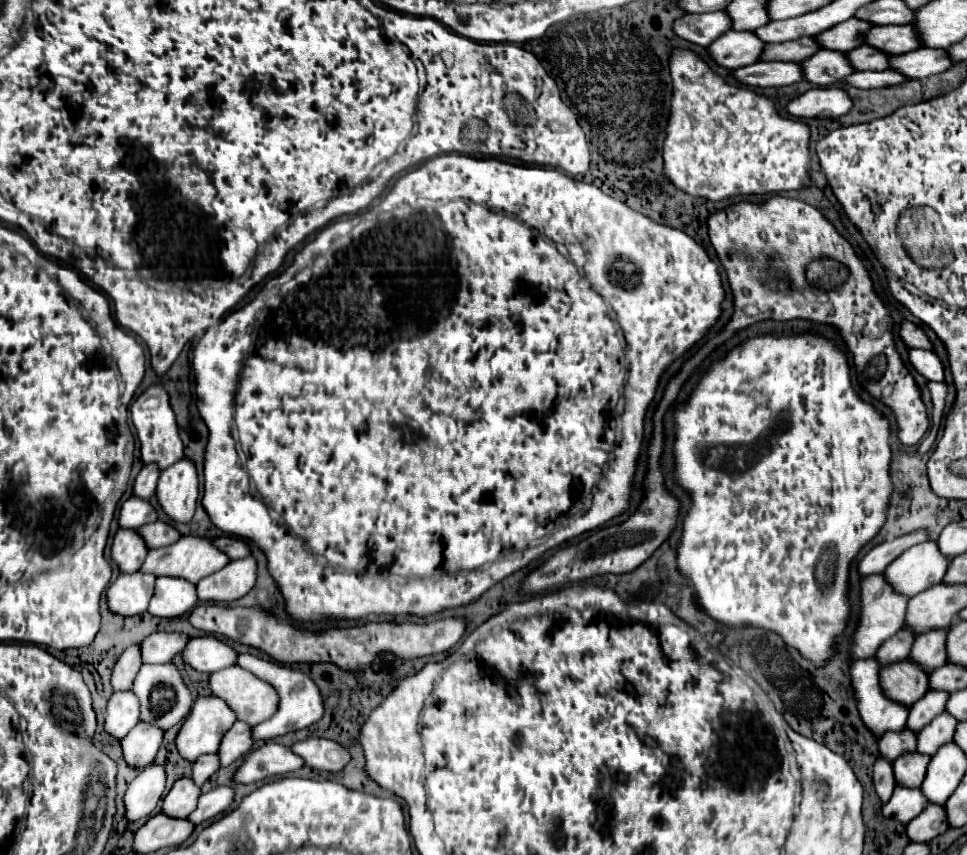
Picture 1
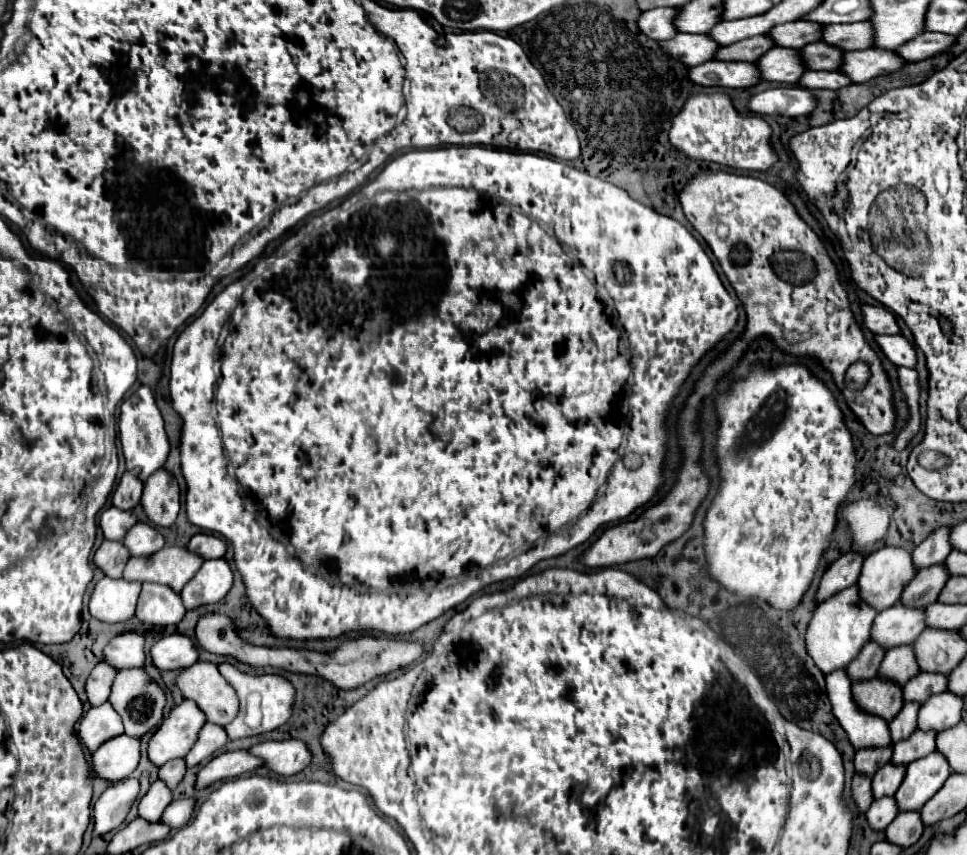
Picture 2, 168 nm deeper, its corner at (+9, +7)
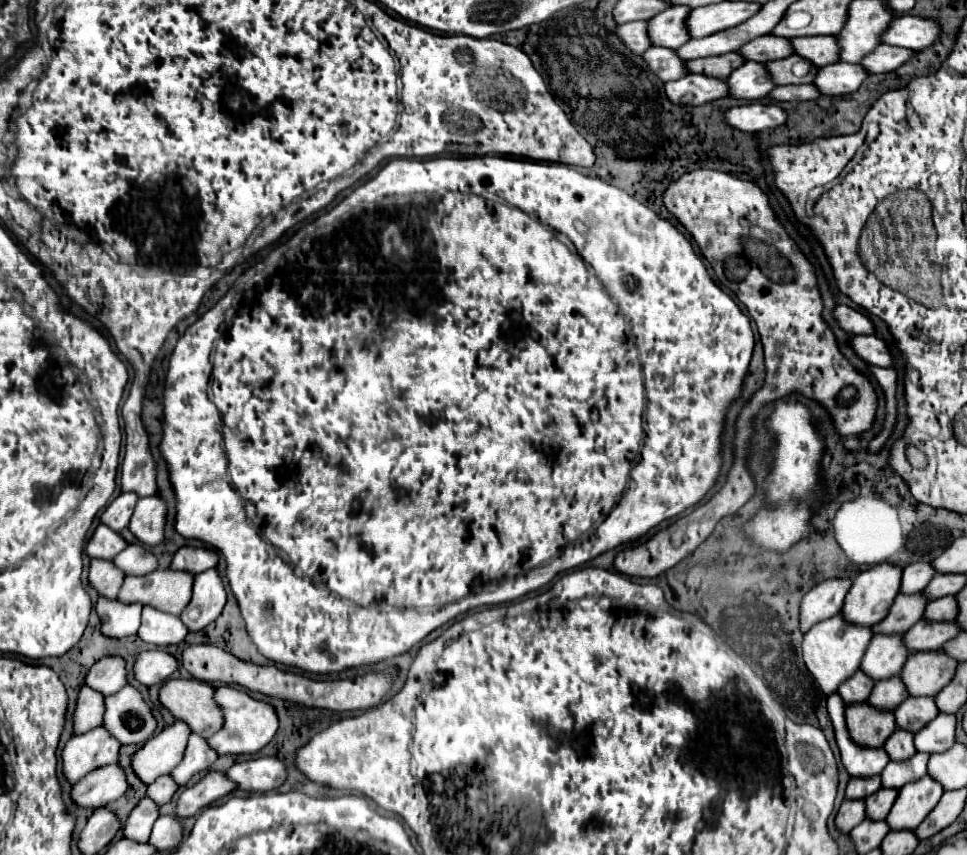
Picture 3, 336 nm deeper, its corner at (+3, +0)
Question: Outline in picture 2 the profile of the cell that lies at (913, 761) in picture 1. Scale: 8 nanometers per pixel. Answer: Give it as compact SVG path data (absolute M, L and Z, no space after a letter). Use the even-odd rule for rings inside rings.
M887 763L885 767L881 767L873 781L871 781L871 787L873 787L873 797L875 799L881 799L881 797L887 797L887 795L895 795L895 791L899 789L899 783L903 781L905 777L905 767L895 767L891 763Z

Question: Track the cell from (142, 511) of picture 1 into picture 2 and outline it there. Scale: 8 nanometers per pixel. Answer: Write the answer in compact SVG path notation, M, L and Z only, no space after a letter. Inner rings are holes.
M109 507L99 517L99 527L103 531L103 537L109 541L121 541L133 525L135 525L133 513L131 511L119 511L115 507Z

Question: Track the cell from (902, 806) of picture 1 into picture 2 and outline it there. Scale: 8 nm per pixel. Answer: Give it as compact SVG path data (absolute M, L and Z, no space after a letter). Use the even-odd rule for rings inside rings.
M883 797L883 799L875 799L869 807L869 811L865 813L865 819L869 823L869 827L873 831L883 831L897 815L897 805L893 797Z

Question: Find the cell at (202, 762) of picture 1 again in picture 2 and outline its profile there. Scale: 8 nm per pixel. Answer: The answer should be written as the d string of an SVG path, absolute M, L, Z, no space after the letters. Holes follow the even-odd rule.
M173 759L173 761L167 761L165 765L159 767L159 779L163 783L167 783L169 789L175 789L177 783L183 779L185 775L185 761L183 759Z

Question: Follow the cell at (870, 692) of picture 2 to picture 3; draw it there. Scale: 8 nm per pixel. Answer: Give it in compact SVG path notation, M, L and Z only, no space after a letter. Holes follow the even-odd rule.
M869 702L849 704L845 716L849 734L853 734L853 740L861 742L861 746L883 746L897 728L893 712L873 708Z

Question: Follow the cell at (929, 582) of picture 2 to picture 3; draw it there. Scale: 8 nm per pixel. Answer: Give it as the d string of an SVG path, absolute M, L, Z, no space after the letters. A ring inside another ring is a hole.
M923 592L917 594L899 594L883 622L873 626L873 632L883 634L895 634L895 632L907 632L909 626L919 622L919 618L925 614L925 608L929 604L929 598L925 598Z

